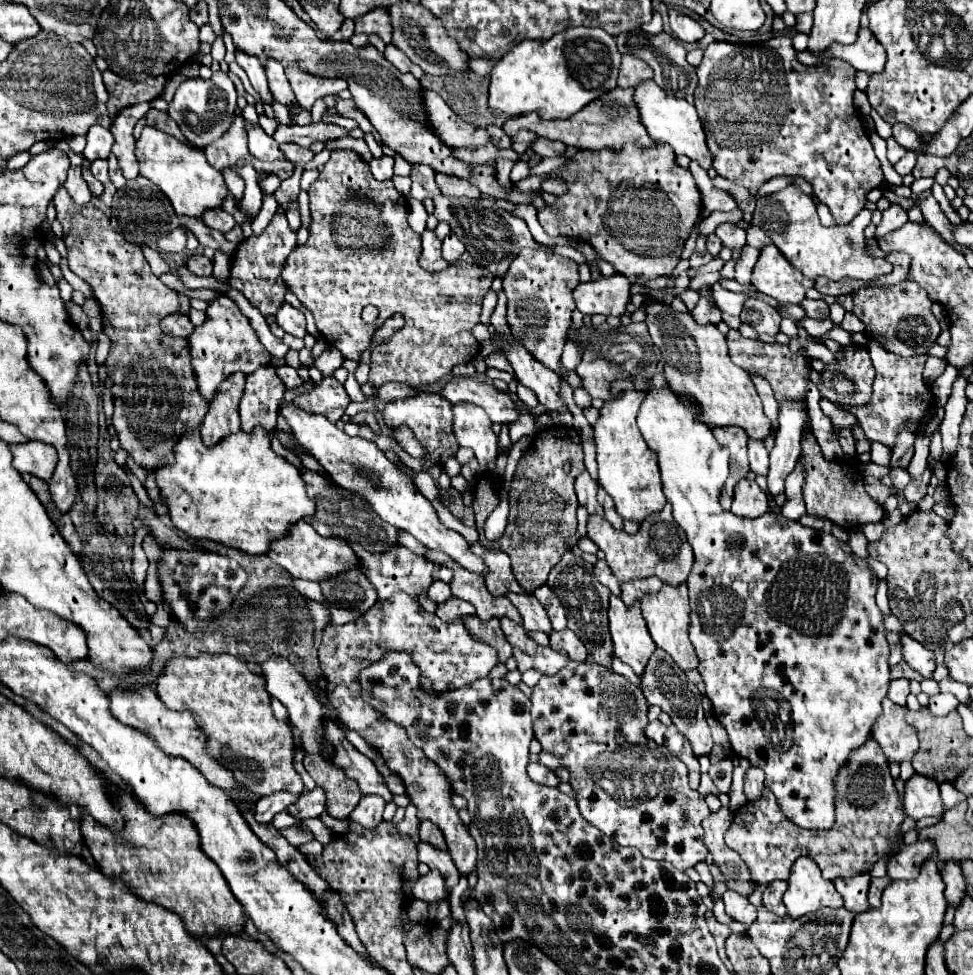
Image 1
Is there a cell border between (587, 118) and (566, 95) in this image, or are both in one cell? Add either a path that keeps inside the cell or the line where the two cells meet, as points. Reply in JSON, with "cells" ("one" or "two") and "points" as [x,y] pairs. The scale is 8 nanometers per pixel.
{"cells":"two","points":[[507,117],[520,116],[526,113],[539,113],[546,119],[567,119],[574,117],[589,102],[602,98],[603,94],[618,87]]}

